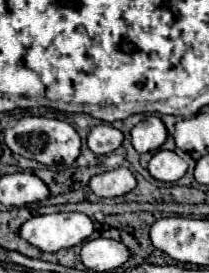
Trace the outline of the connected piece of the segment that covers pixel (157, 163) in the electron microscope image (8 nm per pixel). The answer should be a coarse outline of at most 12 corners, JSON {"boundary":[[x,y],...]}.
{"boundary":[[171,150],[149,160],[149,174],[161,182],[177,182],[187,162]]}

